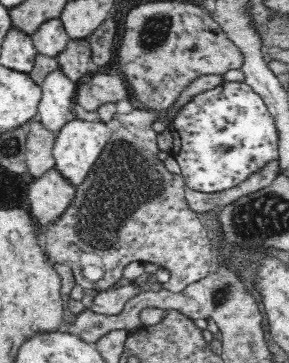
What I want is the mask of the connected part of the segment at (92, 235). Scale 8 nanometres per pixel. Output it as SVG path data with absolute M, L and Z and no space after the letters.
M134 106L130 113L116 113L108 128L111 137L105 145L96 164L81 185L76 186L76 194L69 207L55 221L44 226L41 233L45 235L43 250L53 262L72 267L76 283L85 289L101 291L117 285L127 265L136 261L142 265L153 263L159 268L167 269L169 280L164 288L179 293L186 286L207 277L213 265L211 240L201 224L197 212L189 207L185 197L186 183L181 174L166 170L163 161L157 158L158 147L156 131L152 125L157 119L167 119L171 124L180 107L167 110L151 110Z

